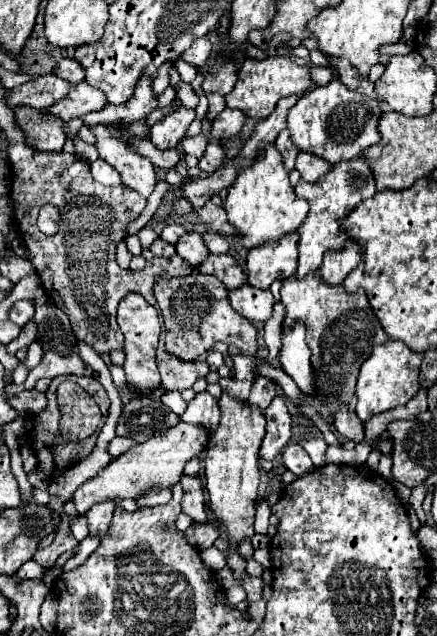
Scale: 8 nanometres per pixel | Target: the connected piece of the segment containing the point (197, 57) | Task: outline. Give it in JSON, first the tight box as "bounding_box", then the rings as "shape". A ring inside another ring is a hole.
{"bounding_box":[182,38,212,68],"shape":[[[198,38],[192,42],[192,46],[188,50],[182,52],[182,60],[200,68],[210,58],[210,52],[212,52],[212,44],[208,42],[208,38]]]}

